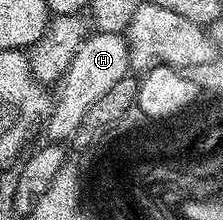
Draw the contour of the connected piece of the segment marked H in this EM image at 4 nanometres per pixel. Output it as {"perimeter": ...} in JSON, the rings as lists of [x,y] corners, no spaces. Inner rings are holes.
{"perimeter":[[[120,32],[108,34],[89,33],[87,40],[74,52],[74,60],[70,60],[70,68],[58,83],[60,91],[54,94],[54,103],[46,119],[48,134],[53,143],[64,144],[75,139],[78,128],[82,124],[82,116],[86,116],[86,108],[103,96],[118,80],[129,77],[130,55],[125,35]]]}

